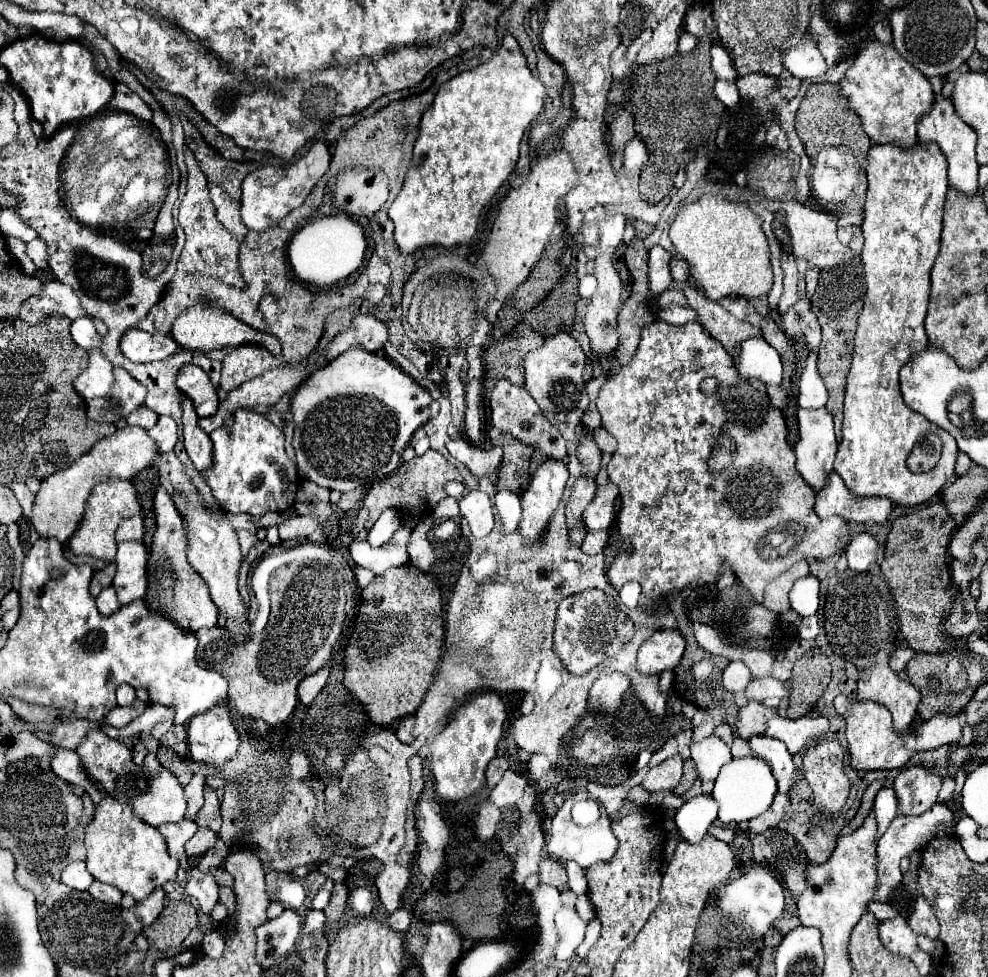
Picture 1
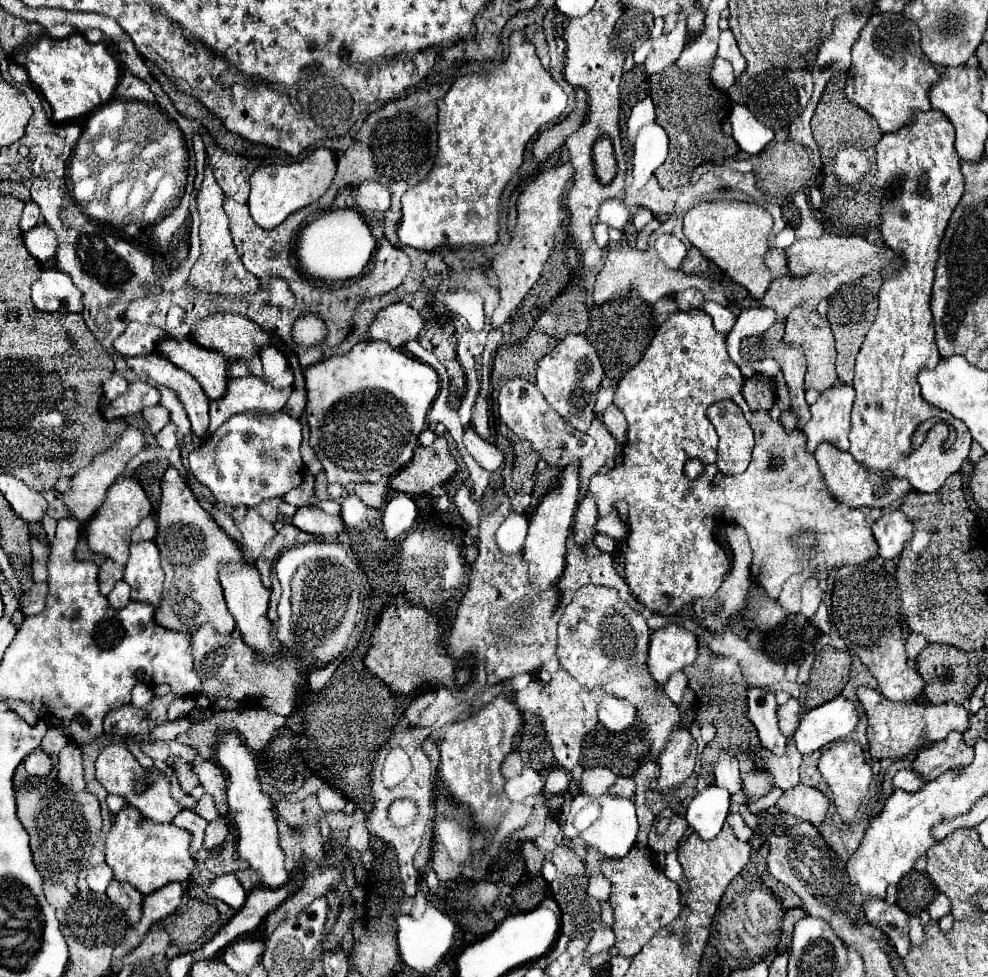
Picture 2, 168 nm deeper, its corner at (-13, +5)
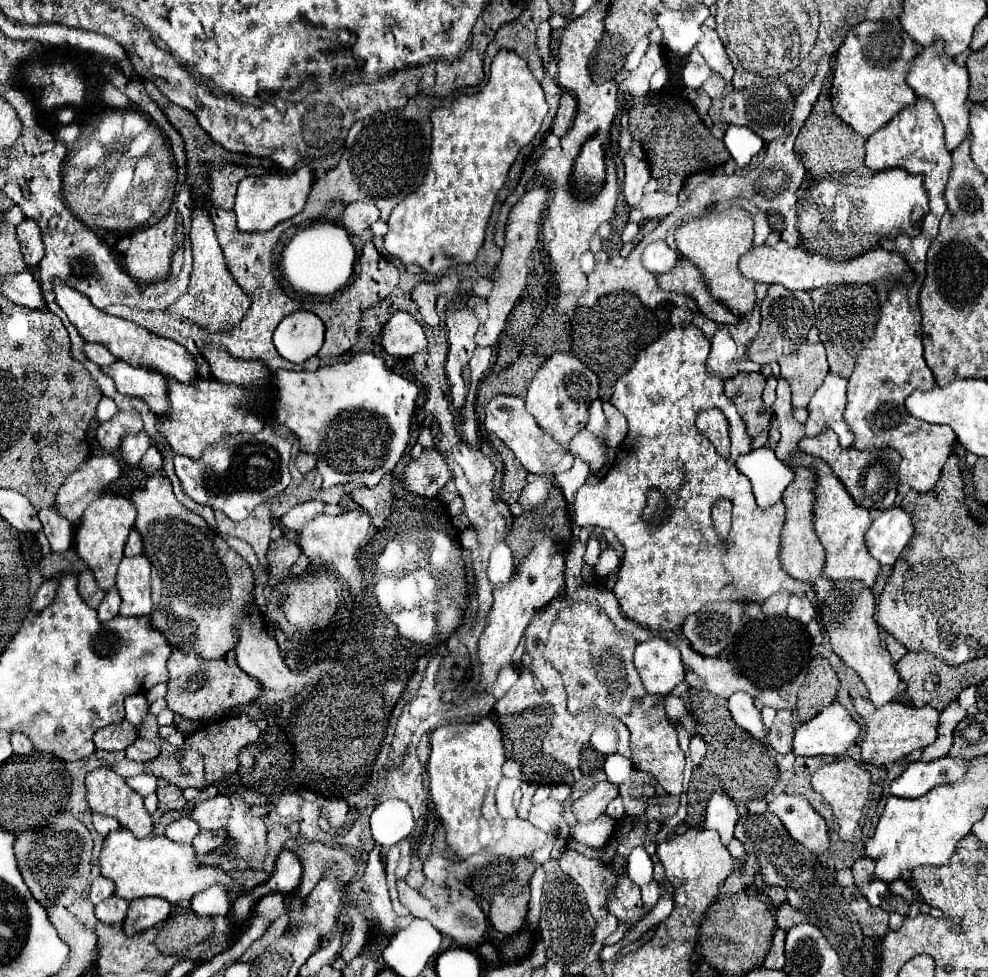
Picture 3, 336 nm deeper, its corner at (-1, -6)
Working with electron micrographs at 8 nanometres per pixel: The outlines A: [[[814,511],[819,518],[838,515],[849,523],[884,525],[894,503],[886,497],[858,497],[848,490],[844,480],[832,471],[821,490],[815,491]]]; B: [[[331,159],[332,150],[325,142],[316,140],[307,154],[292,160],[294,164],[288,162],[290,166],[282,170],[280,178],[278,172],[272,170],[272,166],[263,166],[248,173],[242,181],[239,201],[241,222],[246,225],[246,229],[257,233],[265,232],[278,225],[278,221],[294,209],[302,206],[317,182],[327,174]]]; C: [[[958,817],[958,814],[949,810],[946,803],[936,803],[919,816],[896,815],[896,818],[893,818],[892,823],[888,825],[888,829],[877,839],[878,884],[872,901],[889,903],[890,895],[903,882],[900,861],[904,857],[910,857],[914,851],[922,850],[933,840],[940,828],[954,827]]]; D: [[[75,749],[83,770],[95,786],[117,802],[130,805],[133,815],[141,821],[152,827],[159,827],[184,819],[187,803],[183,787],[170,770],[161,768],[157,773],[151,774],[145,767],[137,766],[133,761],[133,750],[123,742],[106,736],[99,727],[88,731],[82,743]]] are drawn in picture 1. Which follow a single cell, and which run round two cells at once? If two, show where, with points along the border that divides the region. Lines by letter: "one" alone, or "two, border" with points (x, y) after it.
A: one
B: one
C: one
D: one

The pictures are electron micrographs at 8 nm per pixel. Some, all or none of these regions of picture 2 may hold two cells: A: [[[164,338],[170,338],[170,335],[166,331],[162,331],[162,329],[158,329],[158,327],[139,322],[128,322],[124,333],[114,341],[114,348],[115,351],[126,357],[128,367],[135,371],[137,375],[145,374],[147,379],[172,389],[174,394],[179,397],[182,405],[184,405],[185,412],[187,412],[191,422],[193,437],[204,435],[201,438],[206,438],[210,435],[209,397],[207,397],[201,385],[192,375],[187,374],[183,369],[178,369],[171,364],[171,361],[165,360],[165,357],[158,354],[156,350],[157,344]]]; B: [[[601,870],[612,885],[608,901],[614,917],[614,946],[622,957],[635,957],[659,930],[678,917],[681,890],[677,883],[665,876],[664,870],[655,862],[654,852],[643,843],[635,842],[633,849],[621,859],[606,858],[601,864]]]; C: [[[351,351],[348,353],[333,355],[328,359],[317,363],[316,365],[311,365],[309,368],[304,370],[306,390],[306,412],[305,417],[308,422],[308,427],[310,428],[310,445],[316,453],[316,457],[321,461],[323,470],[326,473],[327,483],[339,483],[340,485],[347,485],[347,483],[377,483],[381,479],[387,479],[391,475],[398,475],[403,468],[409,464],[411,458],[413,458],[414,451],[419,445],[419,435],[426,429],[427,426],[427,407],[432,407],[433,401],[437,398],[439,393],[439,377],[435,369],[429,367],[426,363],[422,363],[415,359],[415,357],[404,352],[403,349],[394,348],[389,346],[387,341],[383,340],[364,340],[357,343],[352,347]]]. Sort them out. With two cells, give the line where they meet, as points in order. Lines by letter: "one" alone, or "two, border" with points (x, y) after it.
A: two, border (156, 352), (143, 356), (126, 357)
B: one
C: one

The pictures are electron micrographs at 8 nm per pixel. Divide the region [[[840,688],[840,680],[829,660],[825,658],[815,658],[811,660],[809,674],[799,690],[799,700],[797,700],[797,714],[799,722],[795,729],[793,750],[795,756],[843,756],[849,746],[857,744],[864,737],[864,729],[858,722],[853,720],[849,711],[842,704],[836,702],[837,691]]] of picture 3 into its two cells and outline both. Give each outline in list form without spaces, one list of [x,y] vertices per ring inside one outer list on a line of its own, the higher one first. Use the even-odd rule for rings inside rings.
[[[821,657],[811,660],[809,674],[799,690],[797,700],[799,722],[809,722],[818,712],[836,701],[839,688],[840,680],[829,660]]]
[[[834,701],[830,706],[821,710],[812,720],[805,724],[797,724],[795,729],[793,750],[795,756],[843,756],[849,746],[857,744],[864,737],[864,729],[853,720],[849,711],[839,702]]]

